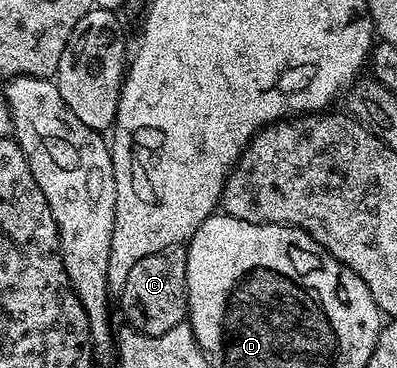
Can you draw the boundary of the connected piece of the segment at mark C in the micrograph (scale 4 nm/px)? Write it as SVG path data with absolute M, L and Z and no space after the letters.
M171 245L169 249L146 255L130 267L126 283L118 290L120 309L129 326L151 337L166 335L170 327L185 324L188 316L188 288L186 287L186 259L188 251L184 245Z

